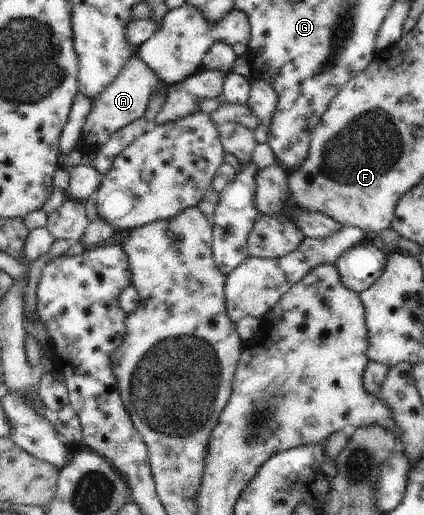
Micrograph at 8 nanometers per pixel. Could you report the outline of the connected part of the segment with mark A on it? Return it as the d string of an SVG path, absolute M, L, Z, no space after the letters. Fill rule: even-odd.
M138 54L136 57L129 57L116 79L104 91L101 91L100 95L91 100L90 111L81 127L80 140L75 149L94 152L104 145L113 136L113 133L143 117L151 95L159 87L163 87L163 83L160 82L155 72L145 64L145 61L141 60Z

